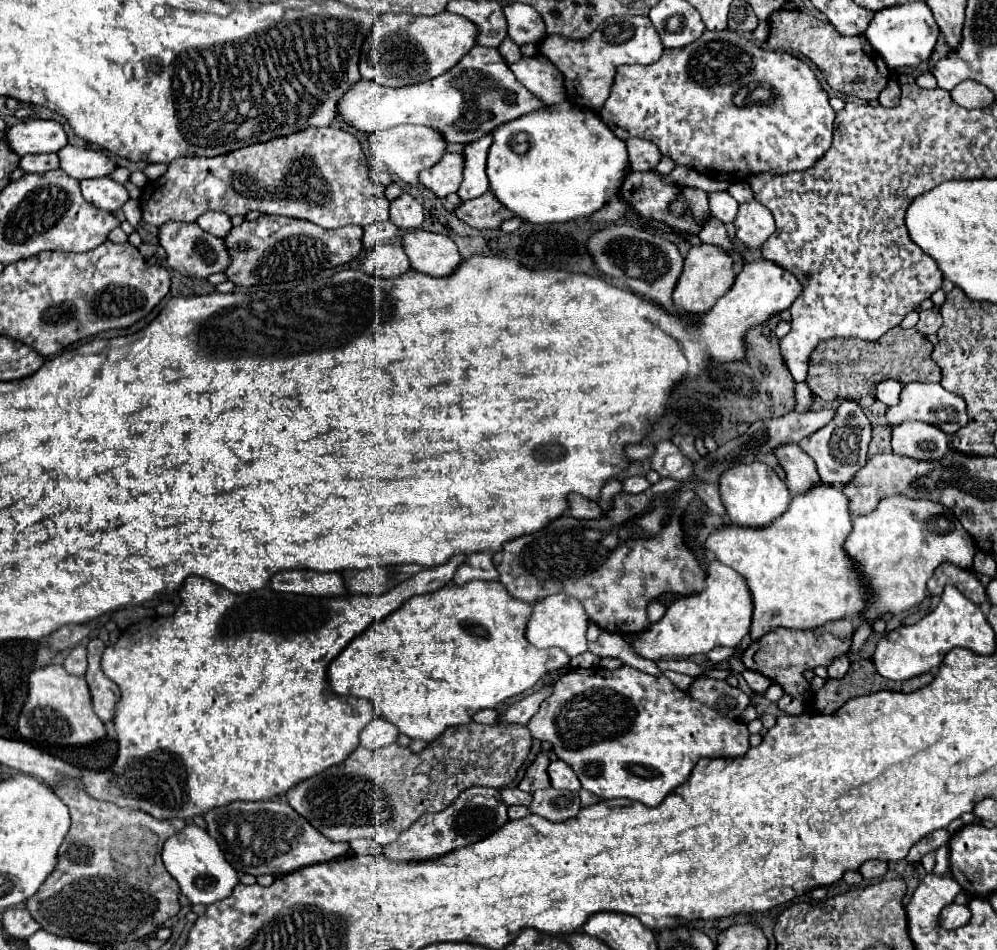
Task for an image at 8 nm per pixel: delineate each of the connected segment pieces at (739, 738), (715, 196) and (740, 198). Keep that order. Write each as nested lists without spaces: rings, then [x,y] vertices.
[[[601,666],[569,670],[555,684],[551,698],[547,698],[539,712],[529,720],[529,730],[533,738],[553,744],[555,754],[577,772],[585,790],[599,798],[629,798],[645,806],[661,804],[671,790],[685,784],[699,758],[743,756],[749,750],[745,722],[719,716],[713,708],[675,688],[663,674],[649,676],[629,666],[617,670],[603,670]]]
[[[727,192],[709,194],[709,204],[711,204],[711,214],[719,218],[723,224],[731,224],[735,220],[739,204]]]
[[[733,182],[733,184],[727,188],[727,192],[729,192],[739,204],[753,200],[753,190],[751,190],[751,186],[749,186],[747,182]]]

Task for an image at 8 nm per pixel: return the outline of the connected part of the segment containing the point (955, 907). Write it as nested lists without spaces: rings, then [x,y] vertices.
[[[949,904],[943,912],[941,912],[941,920],[939,920],[939,924],[943,926],[943,928],[947,928],[947,930],[955,930],[955,928],[961,928],[961,926],[965,926],[967,922],[969,922],[969,918],[971,918],[971,910],[969,910],[969,906],[965,906],[965,904]]]

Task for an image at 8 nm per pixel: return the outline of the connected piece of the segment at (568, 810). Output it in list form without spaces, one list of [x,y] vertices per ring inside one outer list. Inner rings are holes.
[[[537,790],[533,794],[533,802],[529,810],[537,816],[543,816],[551,822],[563,822],[567,818],[577,816],[581,804],[579,804],[579,794],[569,792],[569,790]]]

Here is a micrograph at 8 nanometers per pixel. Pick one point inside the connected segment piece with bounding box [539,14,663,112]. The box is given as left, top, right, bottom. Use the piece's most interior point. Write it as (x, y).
(588, 66)

